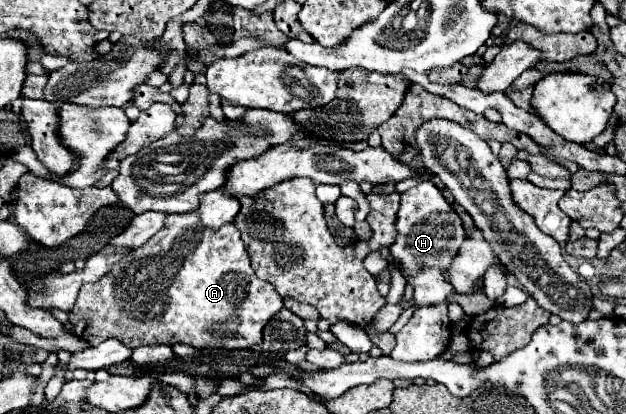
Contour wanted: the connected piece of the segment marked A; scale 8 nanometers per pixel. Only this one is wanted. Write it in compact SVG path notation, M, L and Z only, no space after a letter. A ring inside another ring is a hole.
M194 212L170 214L166 226L154 238L136 248L130 258L114 264L112 272L94 284L80 288L74 308L68 312L72 332L82 336L90 346L108 338L118 338L136 348L142 344L188 344L194 348L246 350L262 342L262 330L274 314L284 308L284 300L276 290L260 280L252 266L240 232L234 224L224 224L220 230L208 230L200 224Z

